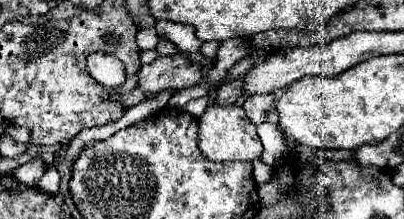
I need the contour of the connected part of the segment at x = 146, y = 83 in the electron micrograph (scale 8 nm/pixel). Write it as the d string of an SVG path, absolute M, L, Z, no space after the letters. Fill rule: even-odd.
M185 54L173 56L157 56L151 64L141 66L139 70L139 86L147 96L157 94L161 90L181 90L191 88L201 82L201 66L193 64Z

